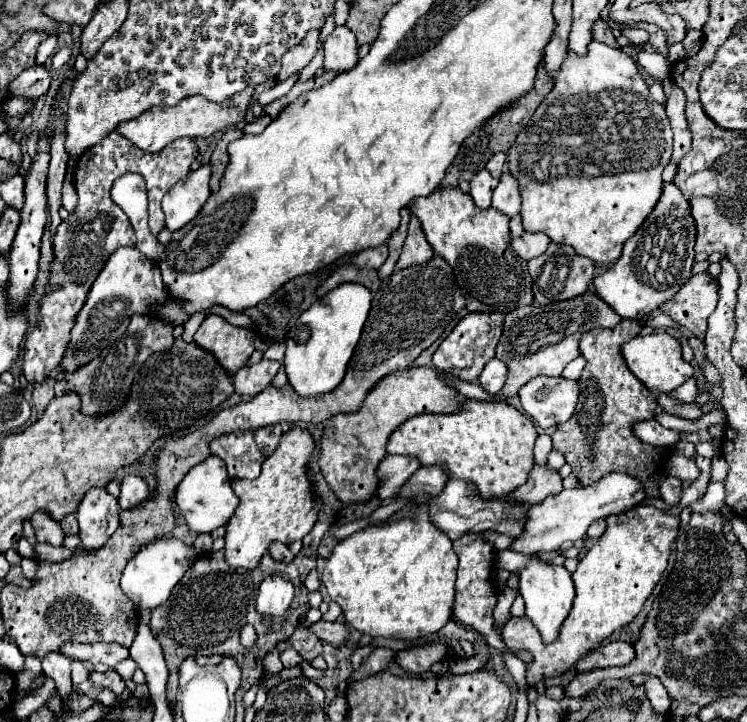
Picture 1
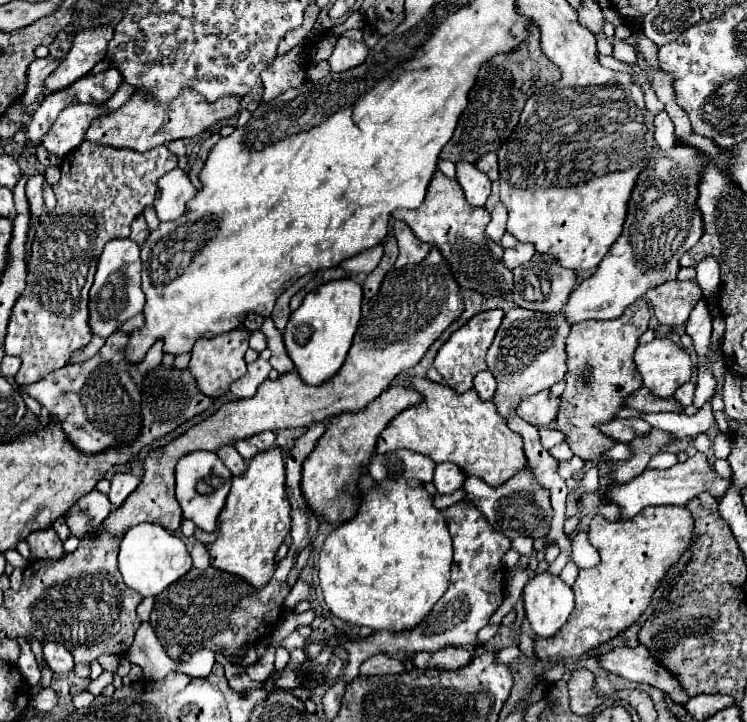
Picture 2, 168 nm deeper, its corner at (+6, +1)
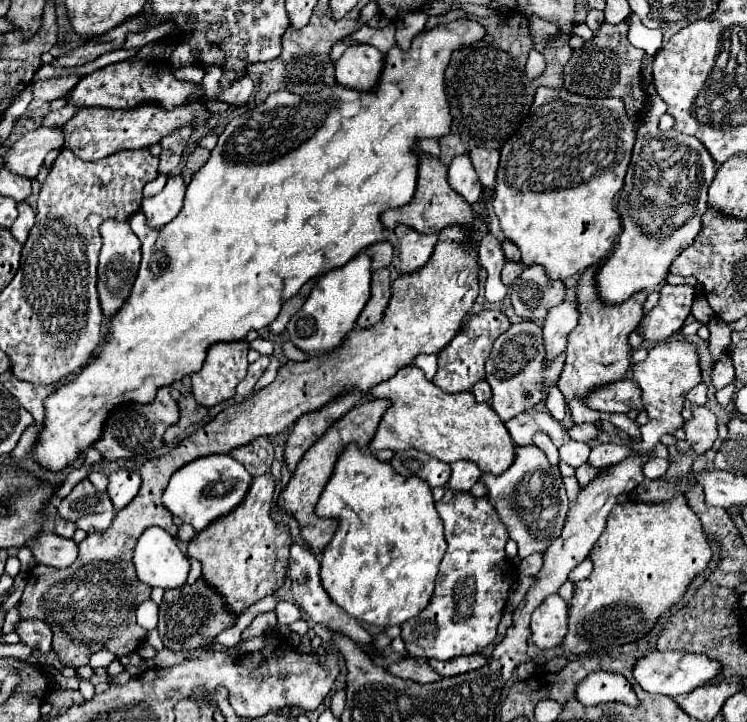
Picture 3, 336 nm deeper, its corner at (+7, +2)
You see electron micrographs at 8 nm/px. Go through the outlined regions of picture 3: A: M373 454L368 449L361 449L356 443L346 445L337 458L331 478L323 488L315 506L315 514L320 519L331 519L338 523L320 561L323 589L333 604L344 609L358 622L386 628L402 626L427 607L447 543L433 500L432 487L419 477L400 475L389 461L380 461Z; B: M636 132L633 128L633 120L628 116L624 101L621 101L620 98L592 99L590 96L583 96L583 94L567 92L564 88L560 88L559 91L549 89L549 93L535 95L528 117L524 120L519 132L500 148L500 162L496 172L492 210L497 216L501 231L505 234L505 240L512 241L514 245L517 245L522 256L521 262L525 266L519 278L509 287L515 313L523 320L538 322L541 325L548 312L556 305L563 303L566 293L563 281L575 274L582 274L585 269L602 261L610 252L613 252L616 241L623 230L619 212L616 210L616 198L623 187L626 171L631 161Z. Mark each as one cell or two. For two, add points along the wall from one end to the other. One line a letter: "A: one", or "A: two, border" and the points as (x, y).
A: one
B: two, border (525, 267), (538, 264), (551, 279), (559, 279), (562, 282)

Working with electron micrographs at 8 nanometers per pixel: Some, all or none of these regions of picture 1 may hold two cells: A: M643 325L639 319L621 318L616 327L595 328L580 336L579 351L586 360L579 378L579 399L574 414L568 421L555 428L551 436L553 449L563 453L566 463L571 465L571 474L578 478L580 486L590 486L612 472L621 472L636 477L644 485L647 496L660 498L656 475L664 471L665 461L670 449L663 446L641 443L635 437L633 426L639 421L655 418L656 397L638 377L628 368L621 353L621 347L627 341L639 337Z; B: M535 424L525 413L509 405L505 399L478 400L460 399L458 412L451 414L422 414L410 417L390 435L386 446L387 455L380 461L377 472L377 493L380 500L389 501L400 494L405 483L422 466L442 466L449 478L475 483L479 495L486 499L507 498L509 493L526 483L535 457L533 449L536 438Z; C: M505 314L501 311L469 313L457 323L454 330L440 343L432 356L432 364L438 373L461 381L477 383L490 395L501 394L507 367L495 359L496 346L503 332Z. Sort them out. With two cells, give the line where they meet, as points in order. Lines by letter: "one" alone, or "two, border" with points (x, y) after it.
A: one
B: two, border (387, 454), (401, 453), (410, 457), (414, 456), (423, 465)
C: two, border (494, 358), (482, 368), (477, 382)

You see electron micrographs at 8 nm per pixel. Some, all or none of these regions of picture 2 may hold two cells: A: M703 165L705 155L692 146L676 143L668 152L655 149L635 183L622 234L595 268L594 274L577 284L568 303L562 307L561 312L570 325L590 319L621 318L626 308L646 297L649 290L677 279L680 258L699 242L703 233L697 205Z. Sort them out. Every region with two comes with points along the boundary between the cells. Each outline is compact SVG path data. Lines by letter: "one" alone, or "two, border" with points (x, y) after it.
A: one

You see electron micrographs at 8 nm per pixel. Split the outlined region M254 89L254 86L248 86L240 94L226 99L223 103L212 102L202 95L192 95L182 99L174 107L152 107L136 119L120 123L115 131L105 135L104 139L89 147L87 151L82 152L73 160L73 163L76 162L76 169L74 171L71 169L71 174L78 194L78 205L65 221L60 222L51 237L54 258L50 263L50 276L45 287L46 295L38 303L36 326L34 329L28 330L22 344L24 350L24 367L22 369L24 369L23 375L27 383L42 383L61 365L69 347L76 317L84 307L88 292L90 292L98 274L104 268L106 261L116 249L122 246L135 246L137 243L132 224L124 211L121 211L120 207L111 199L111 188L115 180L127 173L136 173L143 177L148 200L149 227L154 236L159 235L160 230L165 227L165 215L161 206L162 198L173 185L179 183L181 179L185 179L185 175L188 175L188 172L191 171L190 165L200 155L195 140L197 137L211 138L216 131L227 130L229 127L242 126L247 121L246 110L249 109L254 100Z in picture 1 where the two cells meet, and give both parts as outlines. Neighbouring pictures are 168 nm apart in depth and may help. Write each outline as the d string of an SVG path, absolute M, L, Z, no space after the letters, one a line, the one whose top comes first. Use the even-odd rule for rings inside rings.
M248 86L240 94L226 99L223 103L212 102L202 95L192 95L182 99L174 107L152 107L144 111L136 119L125 123L120 123L115 131L131 141L132 145L148 153L158 153L164 150L164 147L170 145L180 138L211 138L216 131L227 130L229 127L242 126L247 121L245 115L247 109L254 100L254 86Z
M111 131L104 139L73 160L73 163L76 162L76 169L71 169L71 174L78 194L78 205L65 221L60 222L51 237L54 258L50 263L46 295L38 303L36 326L28 330L22 344L22 369L27 383L42 383L61 365L69 347L76 317L84 307L88 292L106 261L116 249L135 246L137 243L132 224L124 211L111 199L111 188L115 180L127 173L136 173L143 177L148 200L149 227L153 235L157 236L165 227L162 198L173 185L185 179L185 175L191 171L190 165L199 155L195 140L190 138L176 139L164 147L164 150L148 153L132 145L131 141L116 131Z

